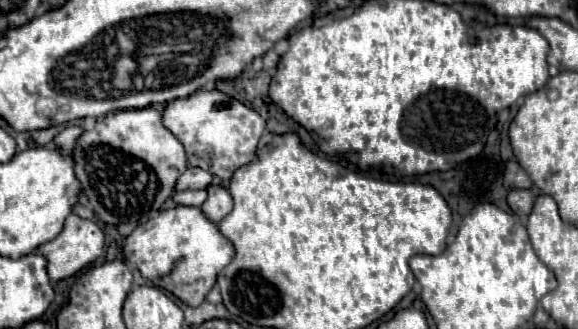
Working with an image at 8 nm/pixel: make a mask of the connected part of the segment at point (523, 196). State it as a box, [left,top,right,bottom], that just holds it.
[507,190,535,216]

